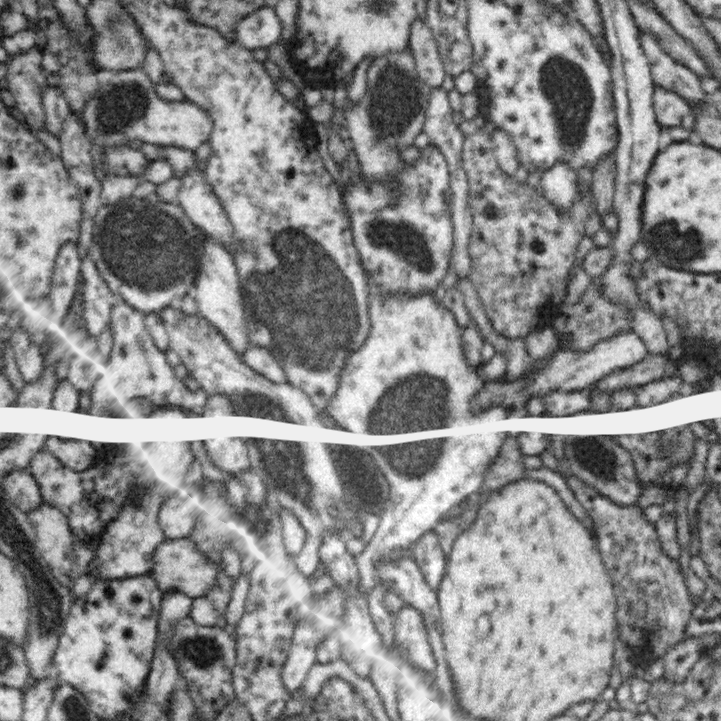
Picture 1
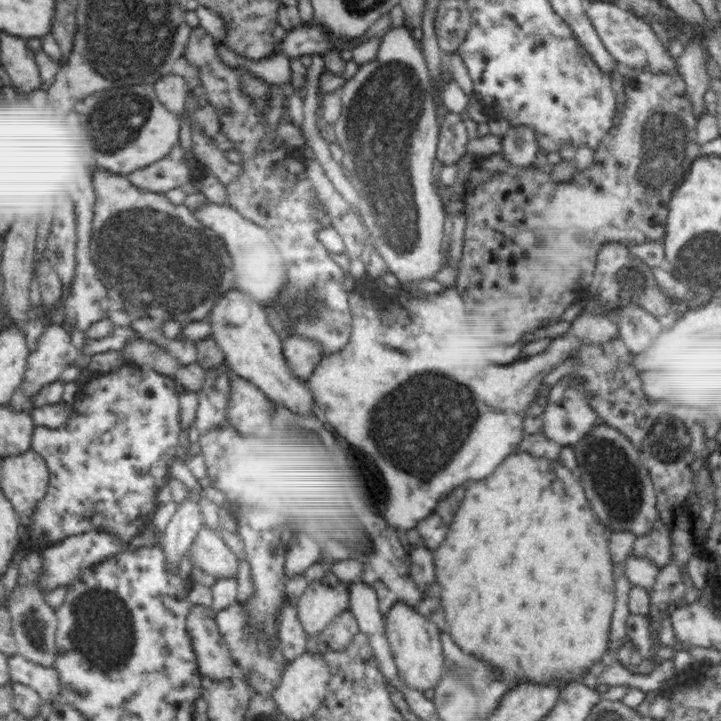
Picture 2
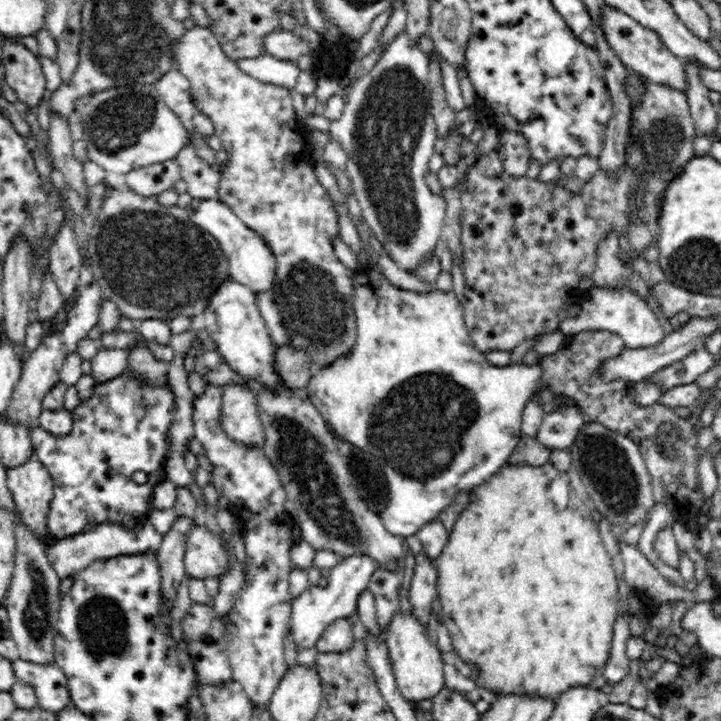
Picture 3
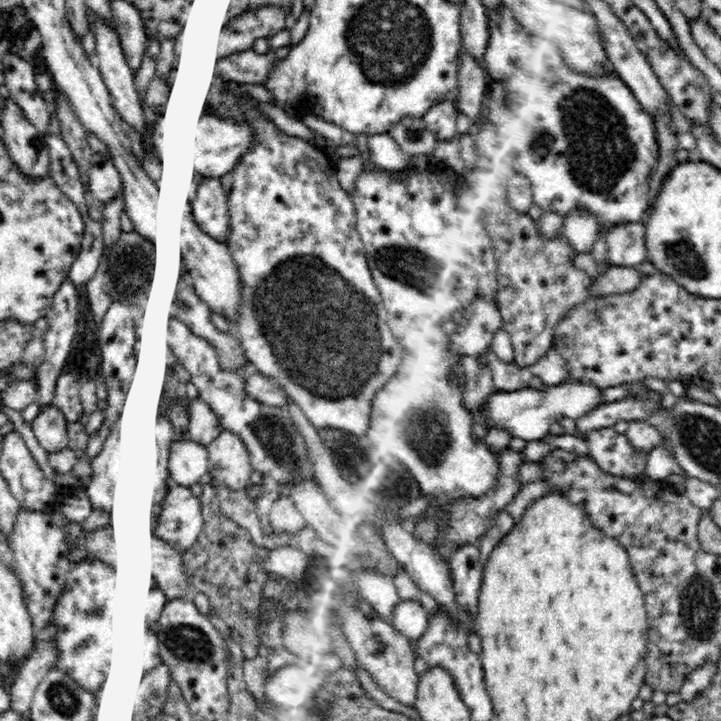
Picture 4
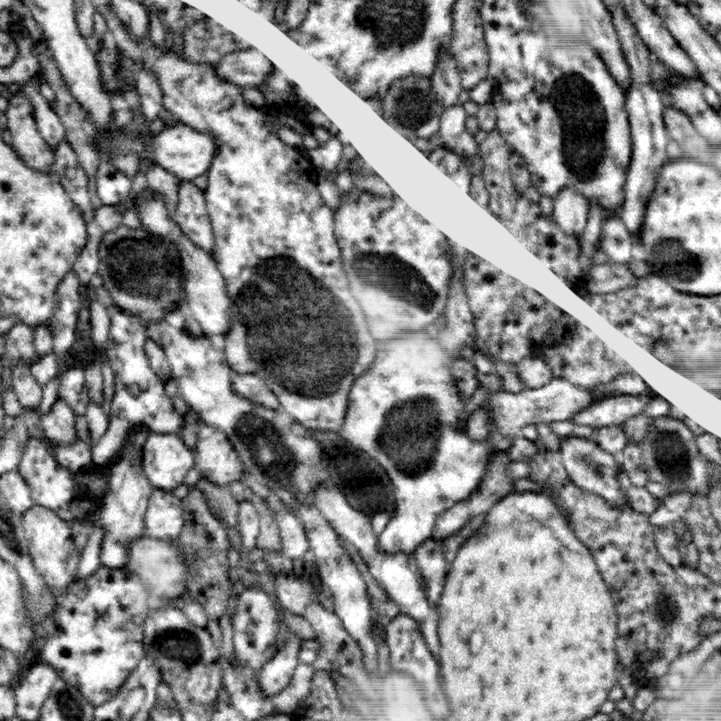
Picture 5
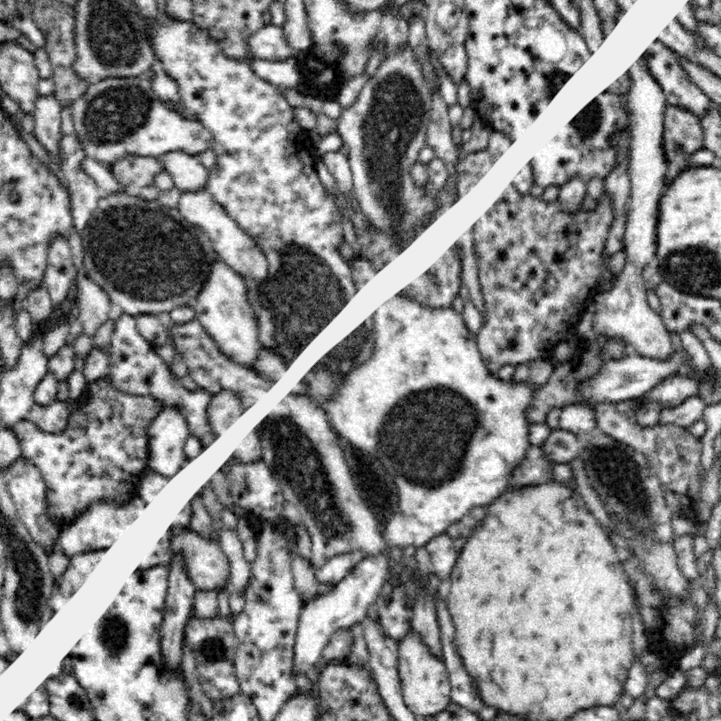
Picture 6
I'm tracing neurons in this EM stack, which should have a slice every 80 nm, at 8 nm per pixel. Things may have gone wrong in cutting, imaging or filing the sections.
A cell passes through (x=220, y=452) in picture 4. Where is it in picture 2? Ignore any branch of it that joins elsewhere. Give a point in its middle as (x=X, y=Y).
(x=249, y=412)

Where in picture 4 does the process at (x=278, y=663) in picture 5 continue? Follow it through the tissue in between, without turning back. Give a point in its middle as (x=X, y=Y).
(x=290, y=686)

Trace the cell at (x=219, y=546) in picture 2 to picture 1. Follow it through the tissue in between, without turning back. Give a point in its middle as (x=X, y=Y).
(x=178, y=566)

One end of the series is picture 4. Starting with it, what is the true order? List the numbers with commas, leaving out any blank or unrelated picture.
4, 5, 1, 6, 3, 2

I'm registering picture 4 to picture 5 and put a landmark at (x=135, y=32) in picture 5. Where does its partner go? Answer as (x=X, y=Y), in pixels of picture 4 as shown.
(x=125, y=21)

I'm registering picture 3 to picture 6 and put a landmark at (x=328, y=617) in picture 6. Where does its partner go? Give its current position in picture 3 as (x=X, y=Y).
(x=321, y=610)

